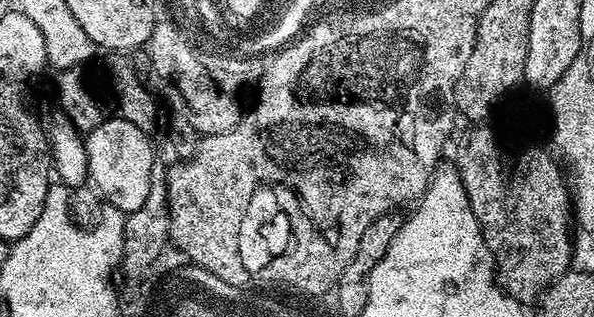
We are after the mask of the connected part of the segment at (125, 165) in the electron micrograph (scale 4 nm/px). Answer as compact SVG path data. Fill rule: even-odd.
M106 118L93 131L88 132L85 150L88 153L89 179L107 199L106 204L126 215L139 209L150 192L153 176L153 149L147 141L146 132L126 119Z

